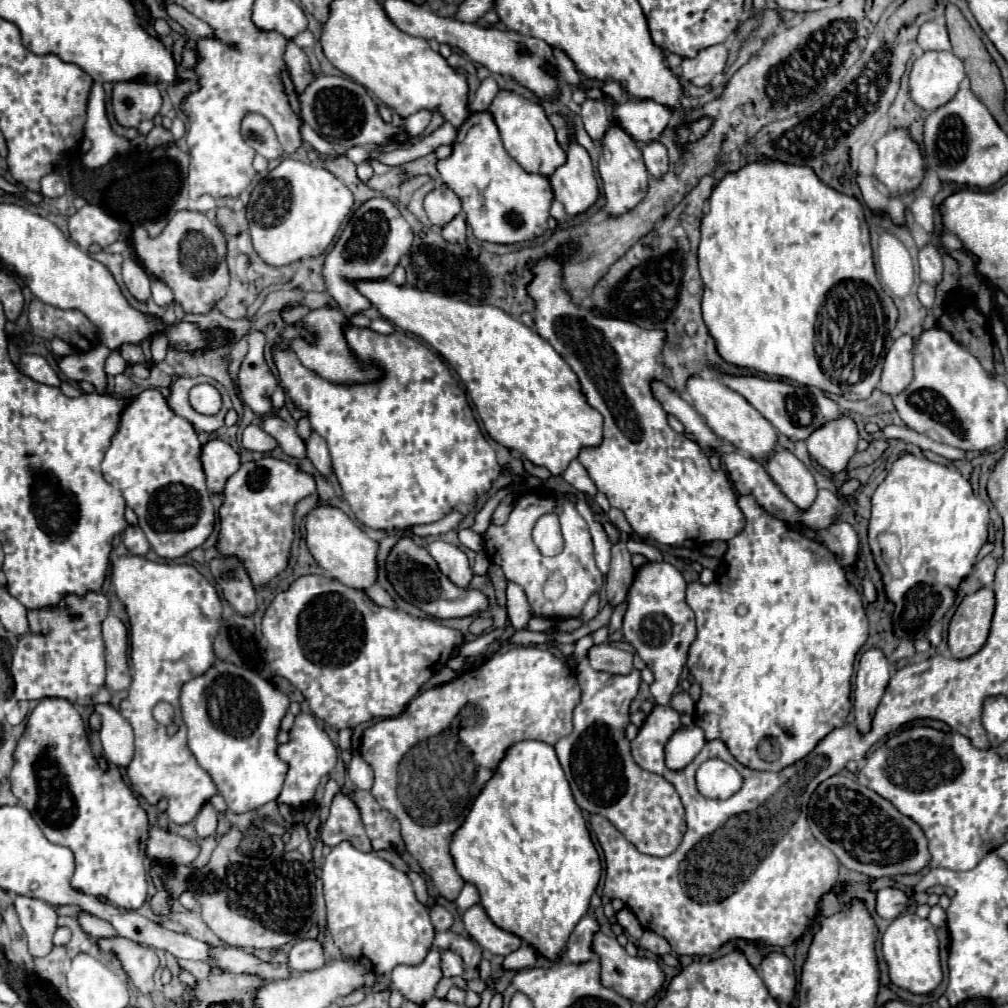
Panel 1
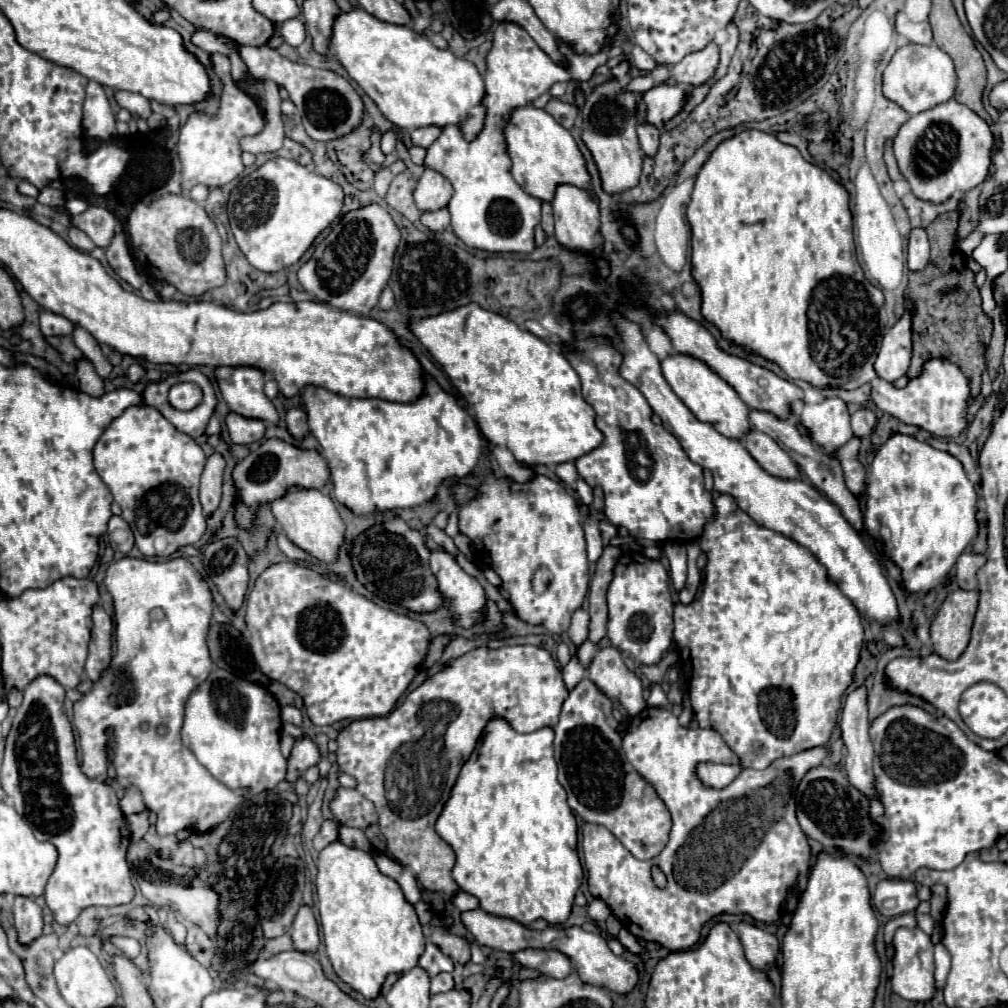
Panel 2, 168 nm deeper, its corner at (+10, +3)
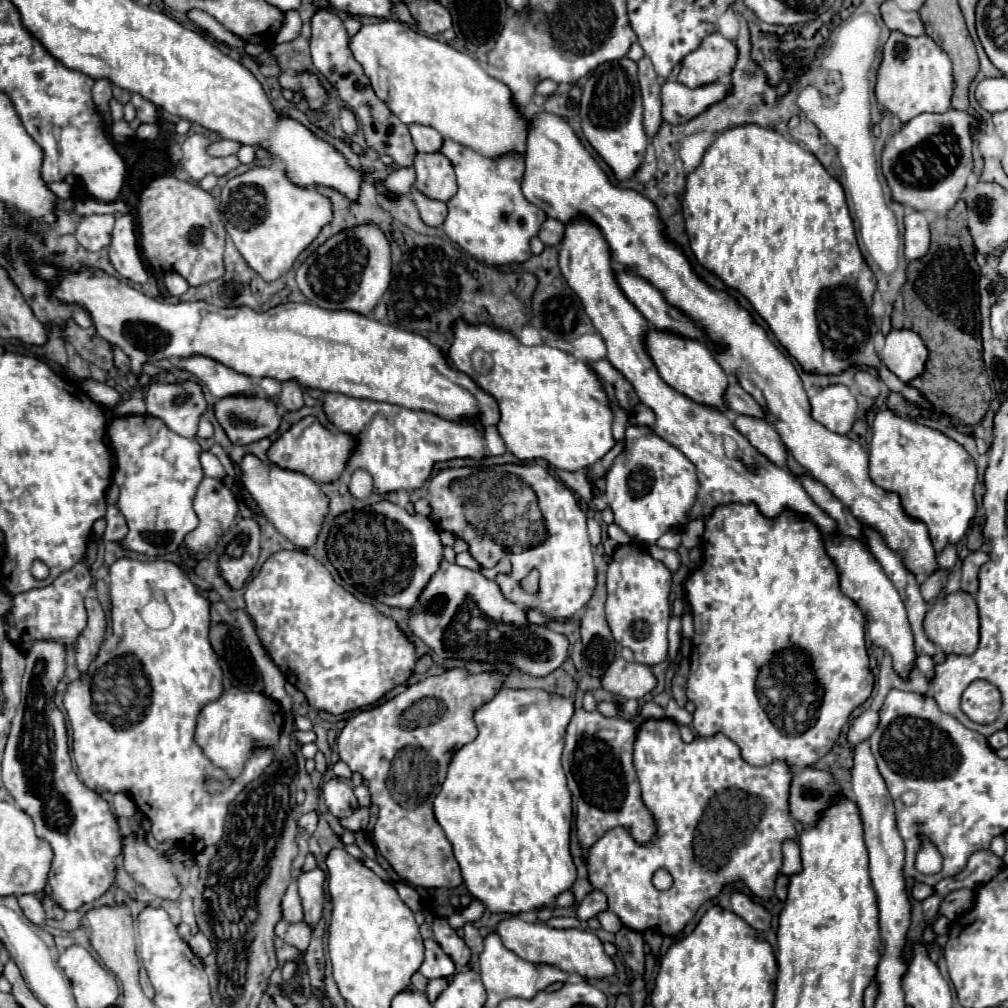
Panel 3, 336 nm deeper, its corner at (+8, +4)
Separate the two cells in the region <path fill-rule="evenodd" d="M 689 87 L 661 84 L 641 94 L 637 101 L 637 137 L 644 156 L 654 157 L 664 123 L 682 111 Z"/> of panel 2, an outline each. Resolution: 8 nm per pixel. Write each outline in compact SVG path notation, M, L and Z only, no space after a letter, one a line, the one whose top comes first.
M661 84L641 94L637 101L638 118L662 131L664 123L682 111L689 87Z
M639 119L636 132L644 156L654 157L659 149L661 131Z

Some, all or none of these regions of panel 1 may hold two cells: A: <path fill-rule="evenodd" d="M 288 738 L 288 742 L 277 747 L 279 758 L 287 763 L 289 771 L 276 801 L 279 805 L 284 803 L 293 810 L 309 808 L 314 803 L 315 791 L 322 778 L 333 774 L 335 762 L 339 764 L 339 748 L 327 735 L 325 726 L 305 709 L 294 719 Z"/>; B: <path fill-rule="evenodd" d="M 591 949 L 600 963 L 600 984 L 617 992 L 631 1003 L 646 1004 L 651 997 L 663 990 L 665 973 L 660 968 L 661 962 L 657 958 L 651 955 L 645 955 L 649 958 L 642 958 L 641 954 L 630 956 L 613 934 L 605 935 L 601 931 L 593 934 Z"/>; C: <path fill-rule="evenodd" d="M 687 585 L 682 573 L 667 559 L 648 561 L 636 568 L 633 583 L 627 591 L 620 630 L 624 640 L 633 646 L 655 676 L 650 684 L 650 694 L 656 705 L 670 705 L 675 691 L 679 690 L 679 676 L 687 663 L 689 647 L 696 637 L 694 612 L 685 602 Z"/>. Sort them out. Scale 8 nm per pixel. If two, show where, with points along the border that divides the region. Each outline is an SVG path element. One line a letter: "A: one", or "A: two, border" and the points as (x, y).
A: one
B: one
C: one

